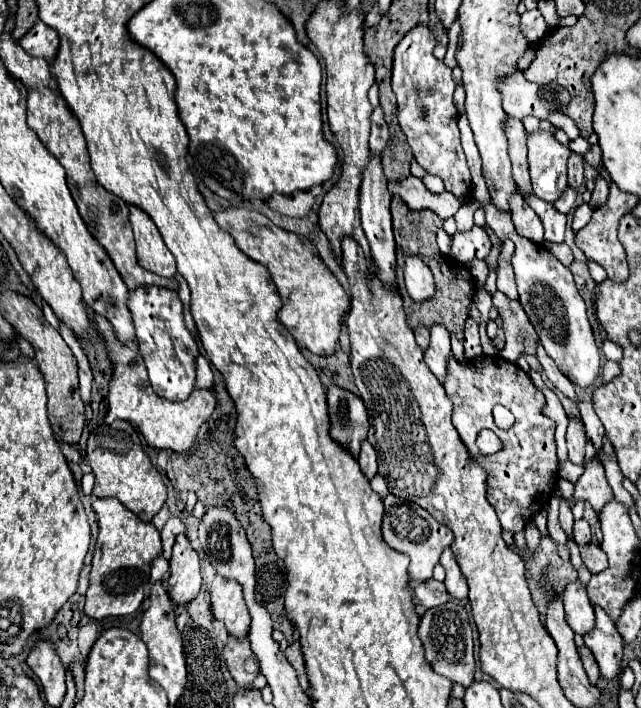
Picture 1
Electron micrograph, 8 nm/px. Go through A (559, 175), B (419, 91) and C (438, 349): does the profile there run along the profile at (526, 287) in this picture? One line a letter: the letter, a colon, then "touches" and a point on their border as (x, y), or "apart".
A: apart
B: touches (465, 155)
C: apart

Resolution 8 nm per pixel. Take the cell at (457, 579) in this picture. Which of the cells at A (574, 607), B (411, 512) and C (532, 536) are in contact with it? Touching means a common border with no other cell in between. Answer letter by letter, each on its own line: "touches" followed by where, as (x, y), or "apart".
A: apart
B: touches (442, 551)
C: apart

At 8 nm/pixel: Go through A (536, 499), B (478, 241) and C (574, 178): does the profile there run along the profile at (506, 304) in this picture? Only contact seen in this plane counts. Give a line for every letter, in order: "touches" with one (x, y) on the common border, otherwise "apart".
A: touches (506, 359)
B: apart
C: apart

